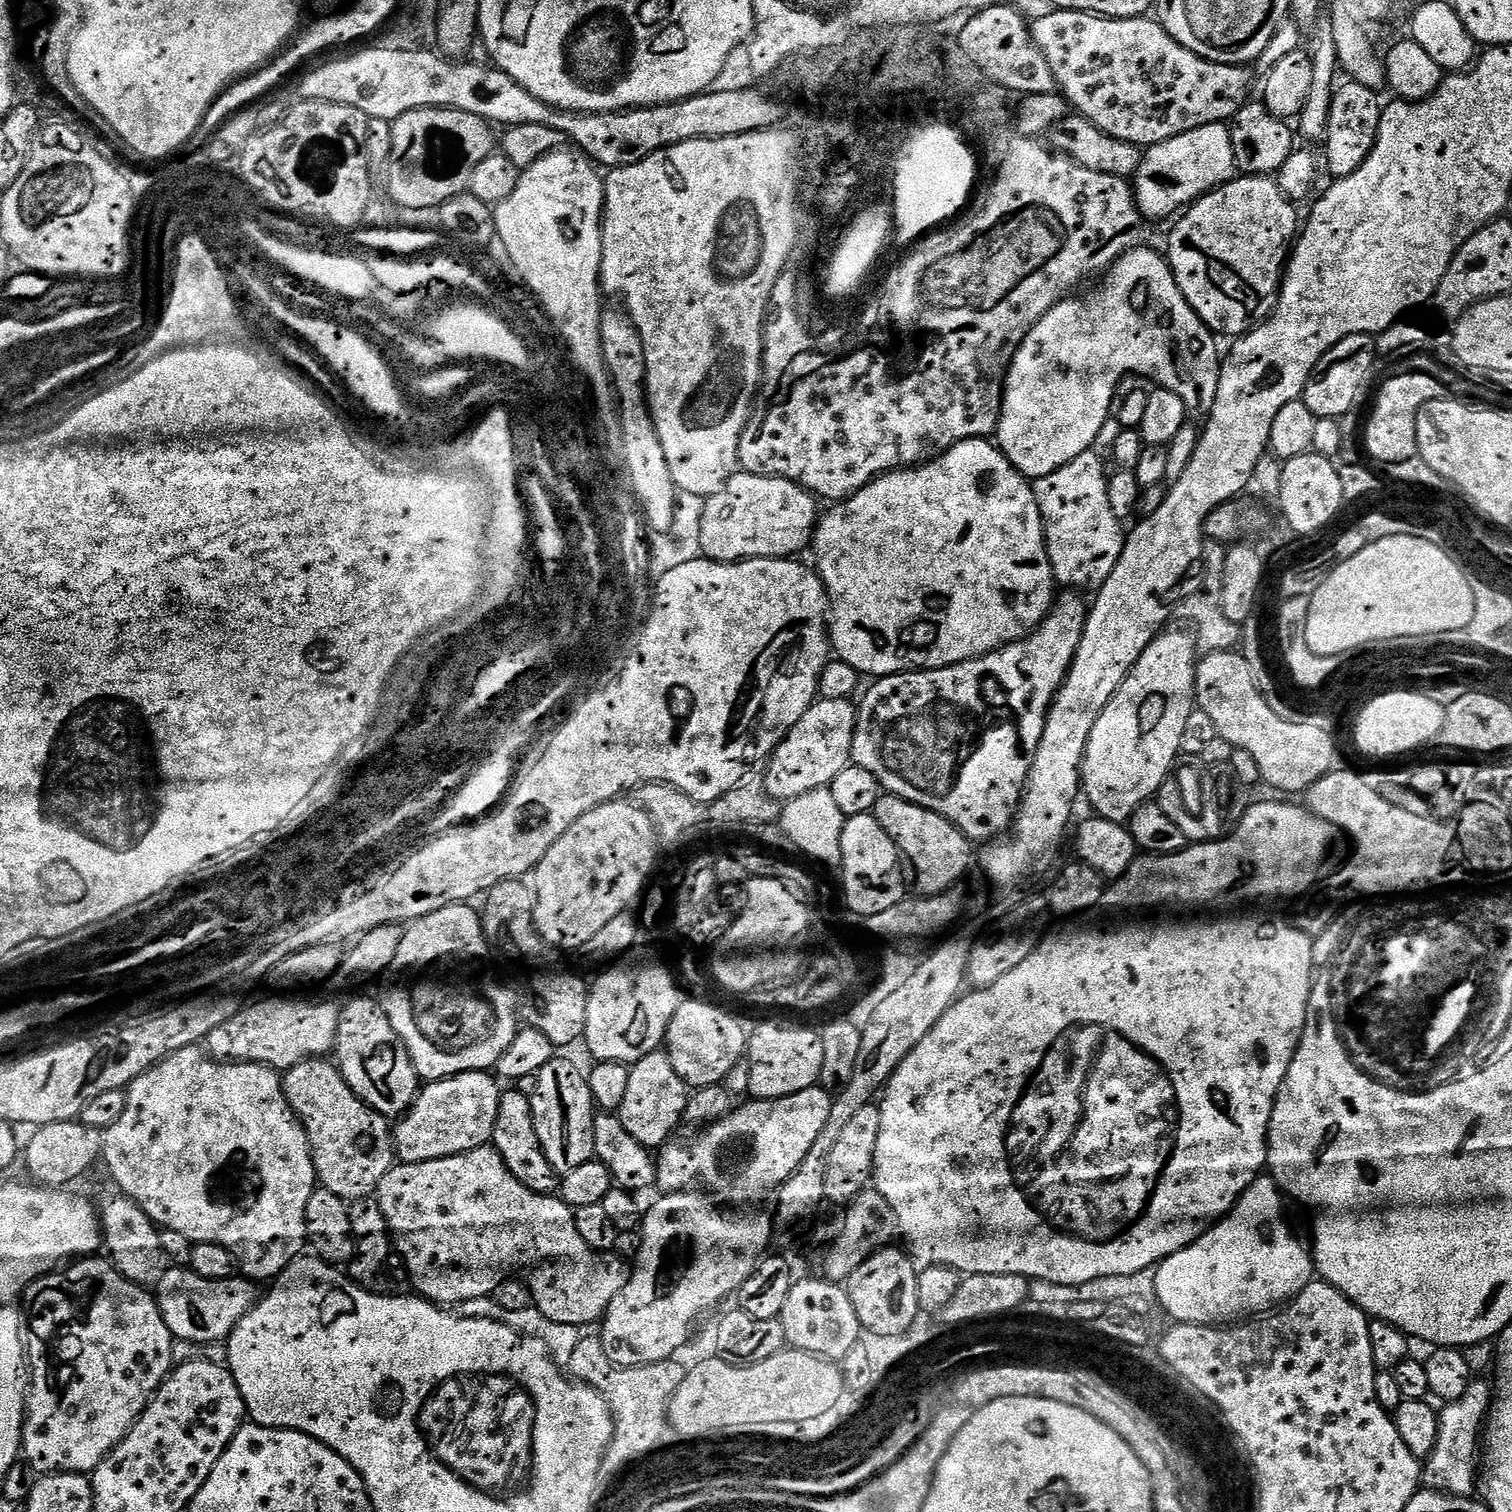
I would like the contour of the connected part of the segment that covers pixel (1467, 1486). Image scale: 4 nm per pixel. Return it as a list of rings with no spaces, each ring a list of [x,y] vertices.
[[[1484,1378],[1473,1379],[1472,1385],[1462,1394],[1462,1398],[1445,1403],[1439,1409],[1439,1428],[1437,1444],[1433,1452],[1422,1464],[1422,1484],[1429,1492],[1444,1492],[1447,1496],[1475,1497],[1478,1492],[1478,1457],[1482,1452],[1482,1433],[1486,1427],[1488,1414],[1492,1406],[1494,1388]]]

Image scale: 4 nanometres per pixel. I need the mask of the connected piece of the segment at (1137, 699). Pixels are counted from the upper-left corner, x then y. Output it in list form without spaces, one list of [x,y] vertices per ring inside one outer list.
[[[1165,630],[1156,636],[1150,642],[1150,646],[1146,646],[1146,650],[1142,654],[1142,658],[1138,658],[1138,662],[1134,662],[1134,666],[1130,670],[1130,674],[1122,682],[1122,686],[1114,694],[1114,698],[1106,706],[1106,710],[1102,710],[1102,714],[1098,718],[1098,722],[1094,722],[1094,730],[1090,730],[1090,738],[1088,745],[1084,751],[1084,763],[1082,765],[1082,796],[1092,803],[1092,812],[1095,815],[1113,820],[1119,824],[1131,821],[1133,812],[1140,808],[1141,805],[1149,803],[1159,792],[1164,781],[1173,775],[1174,769],[1177,767],[1178,761],[1176,756],[1181,755],[1182,734],[1185,733],[1186,722],[1189,721],[1190,714],[1197,707],[1196,703],[1196,666],[1198,663],[1198,644],[1195,639],[1192,640],[1184,632],[1171,632]]]

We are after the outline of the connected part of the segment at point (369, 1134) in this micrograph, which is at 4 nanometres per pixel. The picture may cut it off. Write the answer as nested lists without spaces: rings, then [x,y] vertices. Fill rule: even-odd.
[[[324,1058],[303,1060],[283,1073],[284,1093],[294,1110],[296,1119],[306,1130],[308,1145],[312,1151],[312,1161],[316,1167],[319,1187],[338,1194],[346,1201],[367,1200],[375,1197],[376,1188],[394,1167],[394,1132],[389,1117],[378,1114],[367,1104],[363,1104],[344,1081],[339,1067]]]

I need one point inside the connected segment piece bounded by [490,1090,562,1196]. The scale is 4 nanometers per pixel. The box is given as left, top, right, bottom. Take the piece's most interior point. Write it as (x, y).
(514, 1137)

